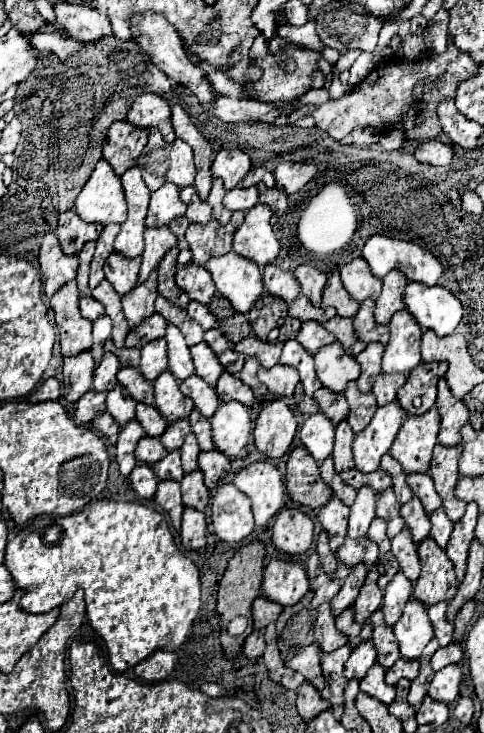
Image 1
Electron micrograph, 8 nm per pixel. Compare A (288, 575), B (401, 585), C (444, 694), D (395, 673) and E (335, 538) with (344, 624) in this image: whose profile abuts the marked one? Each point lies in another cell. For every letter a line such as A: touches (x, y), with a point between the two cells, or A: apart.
A: apart
B: apart
C: apart
D: apart
E: apart

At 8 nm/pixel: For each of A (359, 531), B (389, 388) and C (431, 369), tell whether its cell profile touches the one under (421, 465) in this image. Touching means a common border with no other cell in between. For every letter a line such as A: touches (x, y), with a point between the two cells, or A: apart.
A: apart
B: apart
C: touches (422, 414)

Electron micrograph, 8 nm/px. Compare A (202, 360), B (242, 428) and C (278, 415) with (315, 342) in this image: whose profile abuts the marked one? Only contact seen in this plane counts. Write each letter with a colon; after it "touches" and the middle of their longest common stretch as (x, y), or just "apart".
A: apart
B: apart
C: apart

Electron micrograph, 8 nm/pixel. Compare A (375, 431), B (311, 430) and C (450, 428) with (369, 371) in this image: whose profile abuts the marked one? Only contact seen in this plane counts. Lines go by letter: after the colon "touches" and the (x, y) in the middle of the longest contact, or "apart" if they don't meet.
A: apart
B: apart
C: apart

